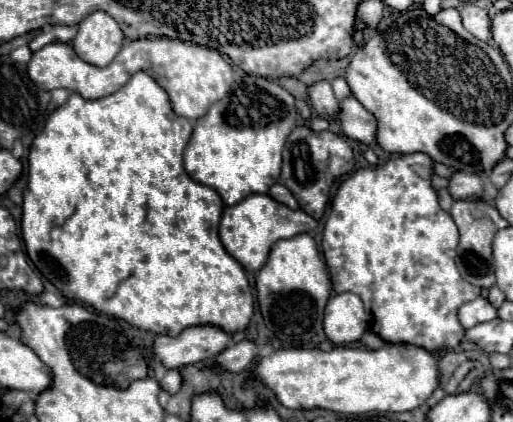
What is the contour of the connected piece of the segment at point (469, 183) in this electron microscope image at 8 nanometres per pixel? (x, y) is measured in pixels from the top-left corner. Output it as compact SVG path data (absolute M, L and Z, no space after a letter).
M455 171L449 179L447 191L451 193L453 199L465 199L465 201L475 201L483 193L483 181L479 175L473 173L463 173Z

